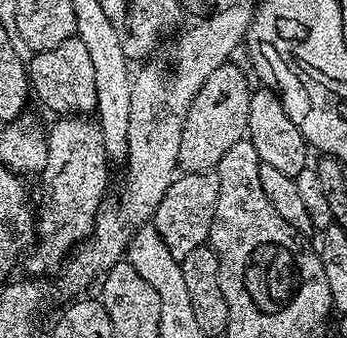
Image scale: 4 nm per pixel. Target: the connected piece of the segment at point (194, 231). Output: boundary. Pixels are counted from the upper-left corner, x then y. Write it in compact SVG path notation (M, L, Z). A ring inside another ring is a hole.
M215 170L193 174L184 172L173 178L170 188L166 188L166 196L162 196L162 204L158 204L156 214L150 221L156 227L158 236L162 236L162 244L170 248L170 256L185 258L190 256L190 252L194 252L194 248L208 242L210 224L214 220L217 204L218 176Z

